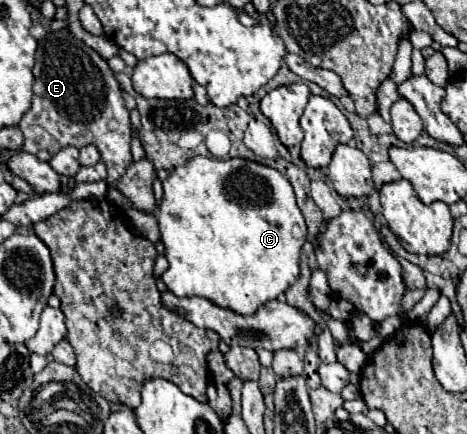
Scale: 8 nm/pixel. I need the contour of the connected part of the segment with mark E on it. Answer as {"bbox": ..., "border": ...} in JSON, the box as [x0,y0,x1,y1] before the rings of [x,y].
{"bbox":[18,30,132,182],"border":[[[64,30],[46,32],[46,36],[38,40],[34,78],[36,78],[36,84],[34,84],[32,108],[18,124],[24,134],[22,150],[30,154],[36,154],[38,150],[48,150],[56,154],[64,146],[82,148],[82,146],[94,144],[102,154],[102,162],[108,166],[108,182],[116,182],[132,162],[132,154],[130,154],[132,124],[130,124],[130,112],[124,106],[122,90],[108,62],[96,50],[86,46],[82,40],[74,38],[70,32],[64,32]]]}

